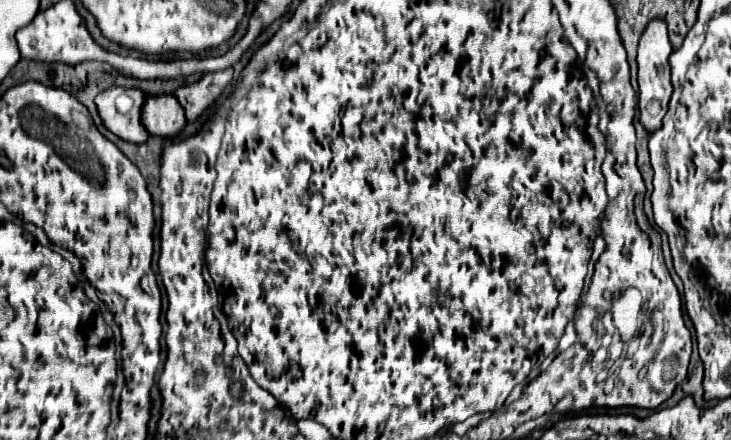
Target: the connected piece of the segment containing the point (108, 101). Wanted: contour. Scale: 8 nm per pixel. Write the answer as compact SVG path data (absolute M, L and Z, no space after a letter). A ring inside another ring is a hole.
M111 87L95 97L95 105L103 125L123 141L147 141L149 133L141 123L141 105L145 101L145 93L139 89L125 89L125 87ZM119 95L127 95L131 99L131 107L121 113L117 109Z

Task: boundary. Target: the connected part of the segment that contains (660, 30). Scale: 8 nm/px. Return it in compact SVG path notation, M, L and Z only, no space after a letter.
M653 19L647 23L641 39L639 39L639 55L637 55L637 83L639 83L639 111L641 111L641 123L651 133L653 129L661 127L661 119L667 113L667 103L671 97L671 81L669 81L669 55L673 47L667 37L667 23L663 19Z

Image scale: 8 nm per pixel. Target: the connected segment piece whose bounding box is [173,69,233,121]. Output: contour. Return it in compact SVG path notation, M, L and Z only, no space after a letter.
M221 69L215 73L205 73L199 81L175 89L173 95L185 109L187 121L195 121L195 117L199 117L213 103L213 99L221 95L231 77L233 69Z

